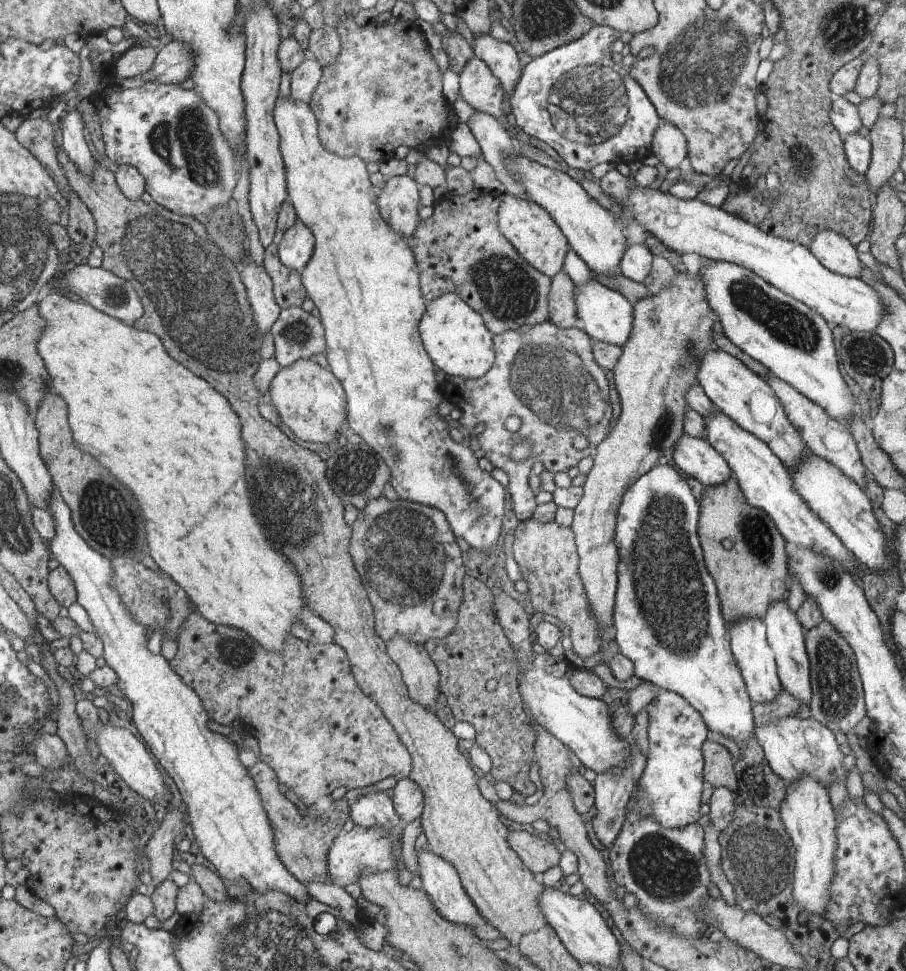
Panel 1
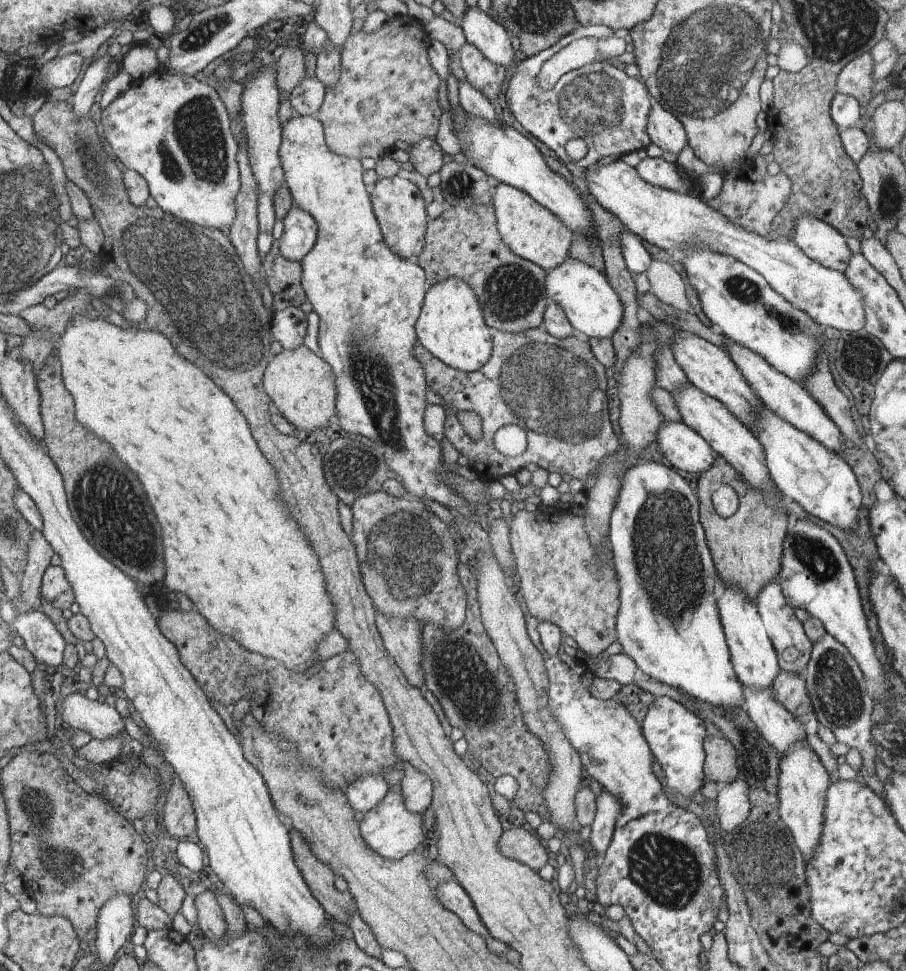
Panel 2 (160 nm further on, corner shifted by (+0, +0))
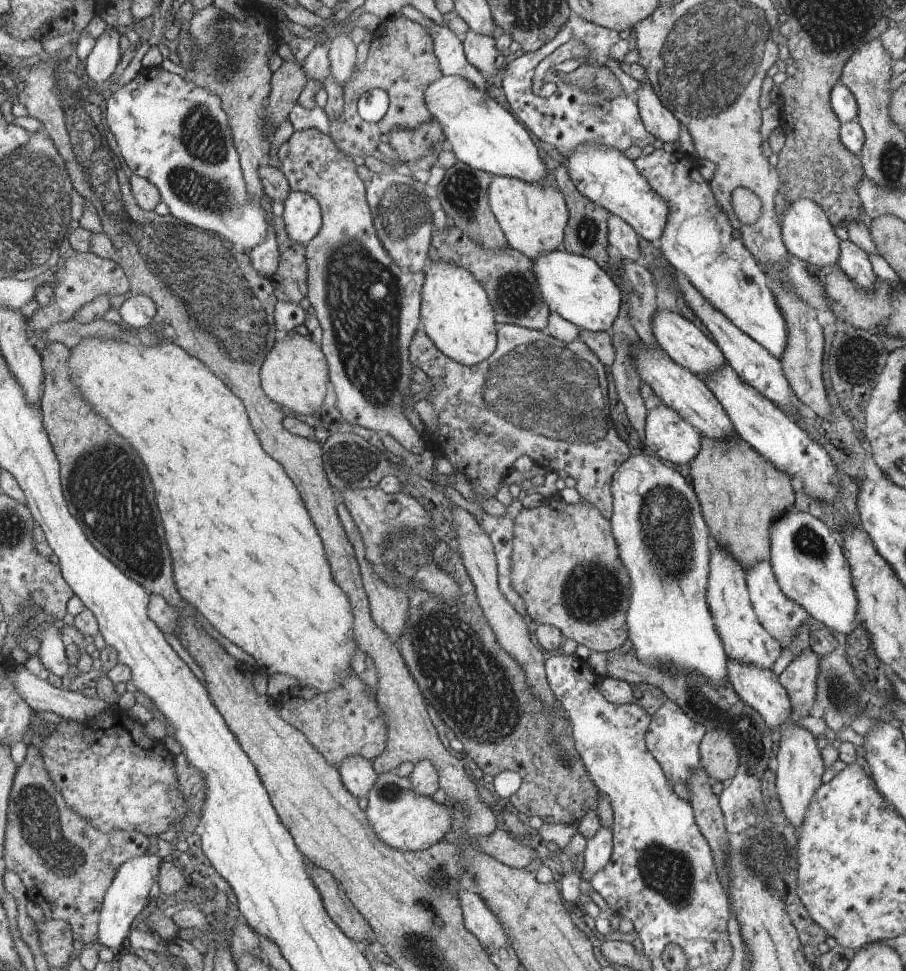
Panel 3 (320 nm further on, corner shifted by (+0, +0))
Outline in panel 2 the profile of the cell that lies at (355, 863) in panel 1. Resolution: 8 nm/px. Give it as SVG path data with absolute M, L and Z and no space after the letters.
M390 787L387 796L380 804L376 804L374 810L359 824L362 829L364 842L380 854L380 857L388 860L400 860L407 857L409 853L419 850L431 840L431 833L424 832L423 814L414 814L408 811L403 803L403 795L399 787Z

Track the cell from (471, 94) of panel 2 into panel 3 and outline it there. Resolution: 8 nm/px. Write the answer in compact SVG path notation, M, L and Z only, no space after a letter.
M434 23L430 26L430 32L435 39L436 55L444 75L462 76L468 82L473 82L480 91L487 92L487 78L468 62L464 56L463 43L455 36L455 32L445 24Z

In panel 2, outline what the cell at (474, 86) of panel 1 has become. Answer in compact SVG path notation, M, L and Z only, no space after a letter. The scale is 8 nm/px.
M468 42L460 48L460 64L466 74L467 82L470 82L476 90L480 90L491 103L496 105L496 98L506 78L505 68L486 60L480 54L480 50Z

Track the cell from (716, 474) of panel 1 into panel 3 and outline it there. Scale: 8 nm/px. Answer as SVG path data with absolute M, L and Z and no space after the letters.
M664 404L647 412L644 440L656 456L675 465L690 464L702 446L701 434Z

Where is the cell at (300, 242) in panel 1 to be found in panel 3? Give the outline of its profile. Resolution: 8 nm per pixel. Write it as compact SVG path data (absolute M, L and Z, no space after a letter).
M290 191L283 205L288 238L307 247L323 227L322 208L308 192Z

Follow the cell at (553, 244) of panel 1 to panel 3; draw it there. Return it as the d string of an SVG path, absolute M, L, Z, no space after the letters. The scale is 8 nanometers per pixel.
M553 175L548 176L548 182L542 182L542 184L540 182L522 182L518 178L493 176L486 198L500 229L506 236L506 242L508 242L510 249L515 249L527 255L533 261L534 258L542 258L544 254L550 254L554 250L558 250L559 245L564 242L569 211L563 192L557 187Z

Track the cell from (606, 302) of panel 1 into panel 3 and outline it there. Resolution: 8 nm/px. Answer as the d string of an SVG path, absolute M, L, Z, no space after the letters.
M554 250L542 258L534 258L533 263L550 312L560 314L579 329L610 333L619 316L622 291L605 269L590 258L566 250Z

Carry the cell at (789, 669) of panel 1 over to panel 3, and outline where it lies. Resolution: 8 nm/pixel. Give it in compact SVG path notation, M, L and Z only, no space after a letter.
M768 561L758 562L756 566L752 566L752 570L745 572L745 576L750 601L756 616L758 616L758 621L768 634L780 643L782 649L790 648L792 642L798 638L800 633L798 628L800 628L801 623L809 618L808 613L782 593L776 582L772 566Z

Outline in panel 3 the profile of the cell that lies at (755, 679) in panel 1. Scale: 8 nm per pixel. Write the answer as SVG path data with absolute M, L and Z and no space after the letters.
M710 538L709 544L711 554L707 600L724 651L729 659L740 662L741 665L770 670L781 655L782 648L758 621L746 585L746 571L732 558L731 554L728 554L728 550L720 548L714 539Z

